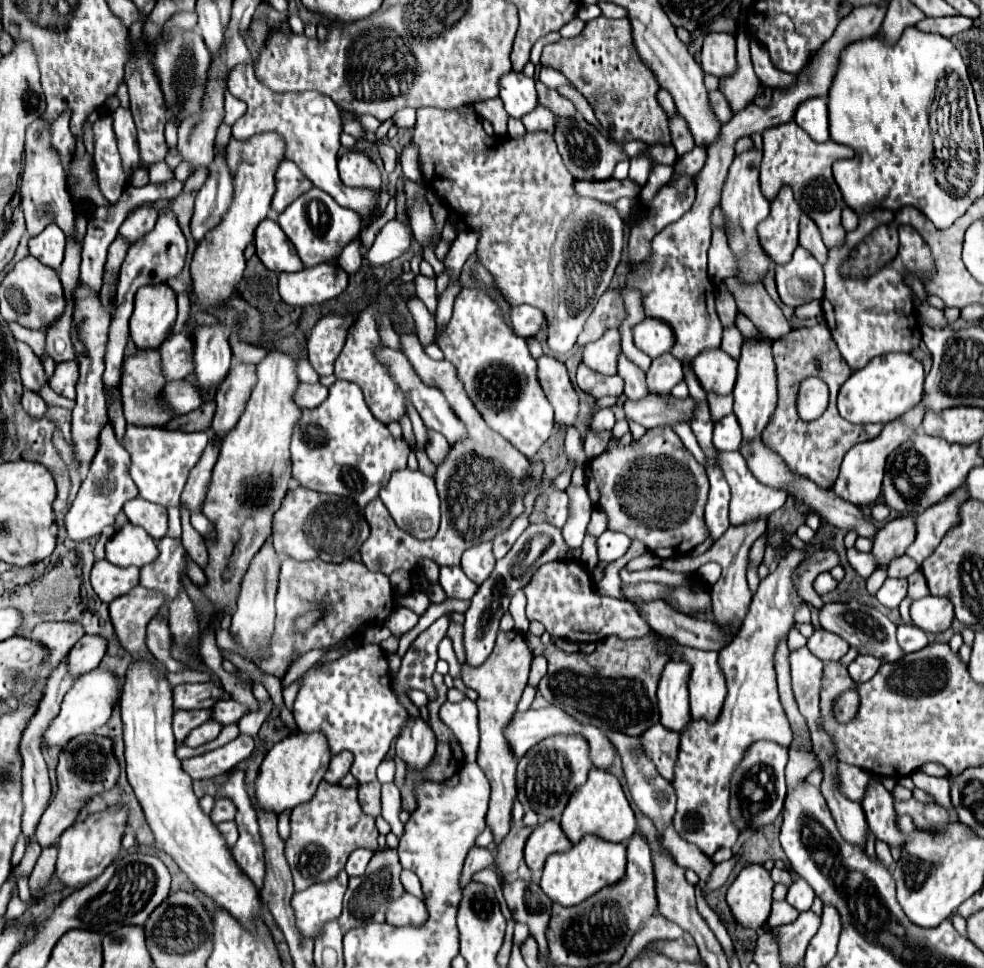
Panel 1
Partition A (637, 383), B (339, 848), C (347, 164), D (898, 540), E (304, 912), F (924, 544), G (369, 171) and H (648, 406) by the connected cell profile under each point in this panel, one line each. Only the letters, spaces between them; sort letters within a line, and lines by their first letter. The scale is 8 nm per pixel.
A
B
C G
D
E
F
H

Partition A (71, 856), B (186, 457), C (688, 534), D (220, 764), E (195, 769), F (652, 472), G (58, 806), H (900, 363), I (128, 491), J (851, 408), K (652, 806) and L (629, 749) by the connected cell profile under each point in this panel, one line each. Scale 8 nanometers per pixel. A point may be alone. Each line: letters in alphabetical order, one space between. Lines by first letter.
A
B
C F
D E
G
H J
I
K L

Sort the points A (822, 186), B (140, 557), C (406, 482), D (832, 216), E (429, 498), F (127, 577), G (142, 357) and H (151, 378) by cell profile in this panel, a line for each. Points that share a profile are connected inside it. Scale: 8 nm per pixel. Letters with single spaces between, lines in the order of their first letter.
A D
B
C E
F
G H

